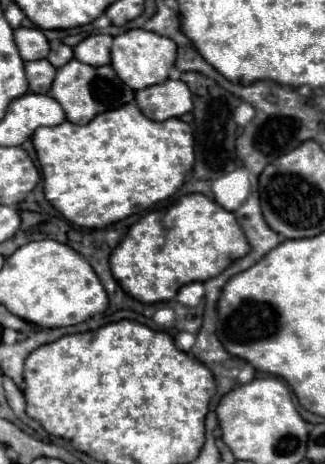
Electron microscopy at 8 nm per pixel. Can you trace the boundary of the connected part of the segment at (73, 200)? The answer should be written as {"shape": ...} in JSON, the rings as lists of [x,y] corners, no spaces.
{"shape":[[[133,103],[99,113],[87,125],[63,121],[55,127],[39,127],[31,141],[43,171],[45,199],[67,221],[87,229],[101,229],[165,201],[183,185],[183,173],[193,167],[193,135],[189,125],[181,119],[167,119],[161,123],[151,121]]]}

